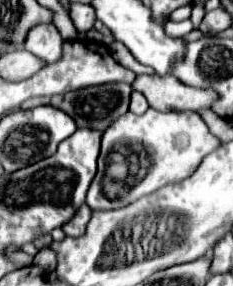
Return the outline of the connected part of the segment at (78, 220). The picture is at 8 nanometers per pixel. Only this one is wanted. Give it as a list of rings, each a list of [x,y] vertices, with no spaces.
[[[82,204],[82,208],[78,208],[78,212],[72,216],[72,220],[68,220],[68,224],[62,224],[64,234],[74,236],[74,238],[82,236],[86,232],[86,224],[90,220],[90,214],[92,214],[92,210],[86,204]]]

